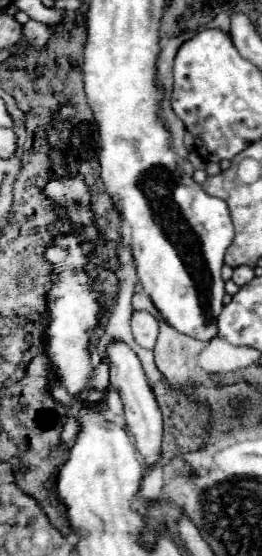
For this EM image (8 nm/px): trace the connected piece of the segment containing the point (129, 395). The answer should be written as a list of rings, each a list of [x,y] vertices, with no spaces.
[[[110,341],[106,345],[104,361],[110,365],[110,385],[120,393],[122,403],[124,403],[124,417],[126,417],[128,433],[132,435],[142,461],[146,465],[154,465],[160,457],[160,445],[162,445],[162,413],[146,381],[142,363],[138,355],[124,341]]]

